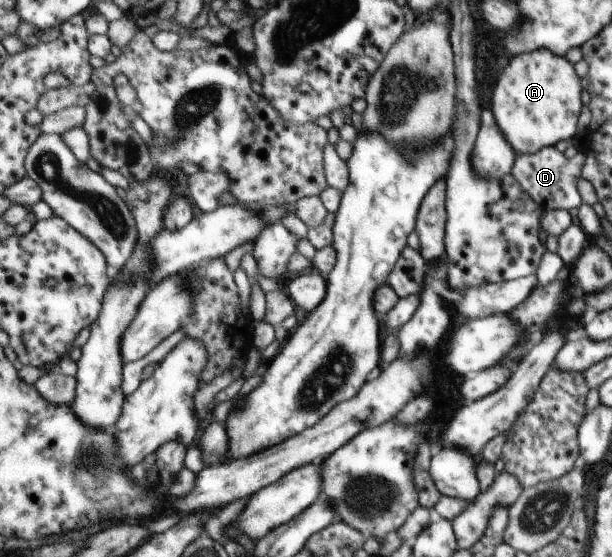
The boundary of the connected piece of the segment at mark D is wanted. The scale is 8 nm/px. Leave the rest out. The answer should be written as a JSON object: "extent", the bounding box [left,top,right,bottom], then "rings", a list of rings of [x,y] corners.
{"extent":[511,146,586,210],"rings":[[[554,146],[543,147],[541,151],[529,154],[520,154],[514,160],[514,168],[511,174],[518,180],[521,188],[538,201],[544,210],[573,210],[579,208],[582,203],[581,195],[578,191],[577,178],[579,178],[582,166],[586,162],[586,154],[583,151],[573,158],[567,158]]]}

